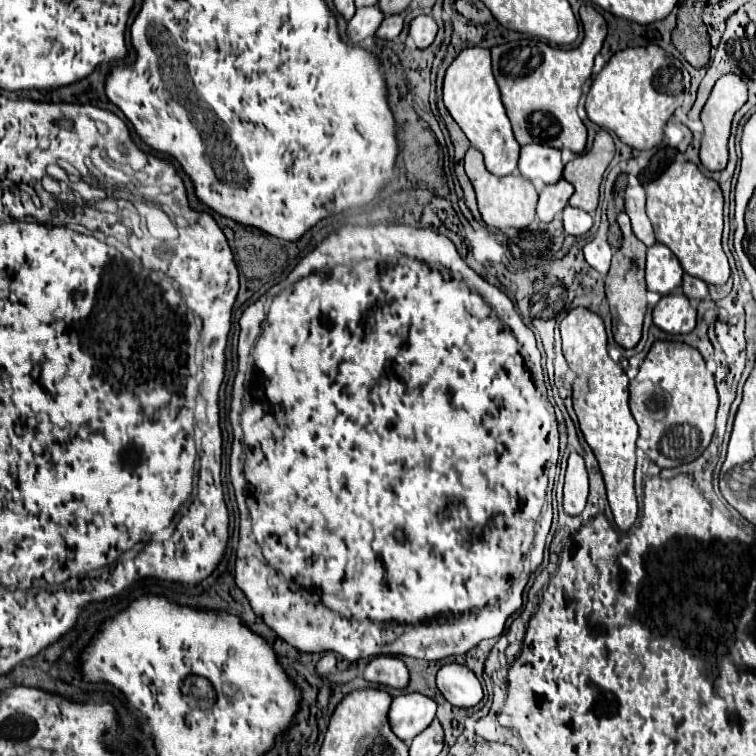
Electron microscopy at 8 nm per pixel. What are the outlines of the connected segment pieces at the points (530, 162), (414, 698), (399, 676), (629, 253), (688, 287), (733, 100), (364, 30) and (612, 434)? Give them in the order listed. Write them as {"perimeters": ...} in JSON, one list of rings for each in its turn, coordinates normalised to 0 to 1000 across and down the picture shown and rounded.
{"perimeters":[[[[714,189],[693,192],[688,200],[685,226],[690,234],[701,237],[709,253],[714,255],[718,245],[738,242],[743,234],[743,205],[733,194],[720,194]]],[[[550,914],[521,922],[513,951],[519,967],[532,980],[545,983],[545,978],[571,956],[574,946],[577,946],[577,927]]],[[[503,866],[495,869],[481,885],[484,901],[508,909],[537,909],[540,906],[540,885],[532,872],[521,866]]],[[[828,282],[817,284],[817,298],[823,303],[823,327],[812,335],[810,353],[802,364],[802,393],[807,406],[817,414],[817,430],[812,438],[812,448],[825,462],[836,462],[844,456],[849,446],[849,425],[854,417],[854,372],[852,372],[852,348],[854,348],[854,324],[841,316],[841,311],[833,303],[833,290]]],[[[905,364],[902,385],[910,396],[926,396],[929,398],[929,396],[937,393],[937,377],[929,369],[921,369],[921,366],[913,366],[913,364]]],[[[955,99],[931,144],[929,144],[929,163],[931,163],[931,181],[929,181],[929,194],[926,194],[926,213],[929,218],[937,224],[937,226],[955,226],[963,216],[963,184],[966,184],[966,165],[968,165],[968,157],[971,157],[971,149],[987,136],[989,131],[989,115],[984,110],[984,104],[979,104],[979,99]]],[[[500,7],[471,12],[471,20],[460,28],[460,41],[458,41],[463,57],[474,60],[484,49],[492,49],[500,41],[505,25],[508,25],[508,17],[503,15]]],[[[762,406],[757,409],[741,427],[743,440],[743,462],[746,472],[754,483],[754,488],[762,493],[759,509],[757,509],[757,528],[759,528],[759,544],[767,560],[767,570],[786,597],[794,623],[802,636],[804,649],[804,665],[812,681],[812,692],[820,702],[829,704],[841,684],[844,684],[844,665],[839,655],[839,615],[841,615],[841,578],[844,578],[844,562],[831,541],[831,499],[817,485],[802,459],[802,435],[799,425],[772,409]]]]}

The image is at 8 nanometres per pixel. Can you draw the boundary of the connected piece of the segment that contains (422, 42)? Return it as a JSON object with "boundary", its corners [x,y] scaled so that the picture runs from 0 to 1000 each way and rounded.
{"boundary":[[[556,20],[542,30],[542,49],[548,52],[550,62],[556,62],[556,65],[566,62],[574,54],[577,41],[579,41],[579,33],[571,20]]]}

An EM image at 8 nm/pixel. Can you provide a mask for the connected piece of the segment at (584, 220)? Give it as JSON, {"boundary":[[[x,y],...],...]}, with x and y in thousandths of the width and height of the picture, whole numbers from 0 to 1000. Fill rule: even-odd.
{"boundary":[[[754,271],[746,276],[746,303],[751,311],[767,313],[783,303],[783,295],[786,292],[783,292],[780,282],[775,282],[770,276],[759,276]]]}

